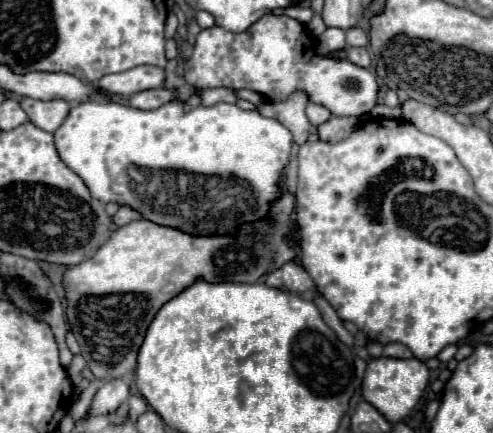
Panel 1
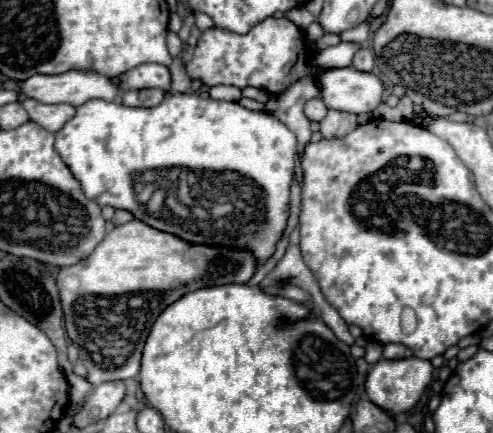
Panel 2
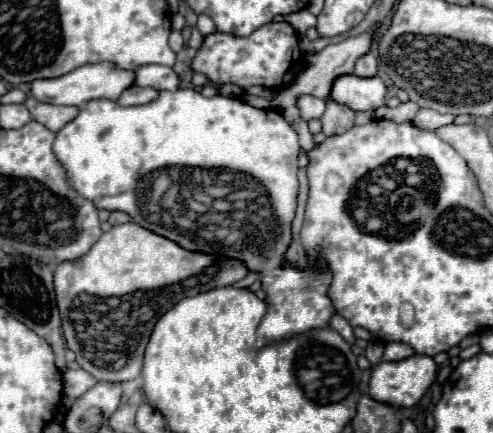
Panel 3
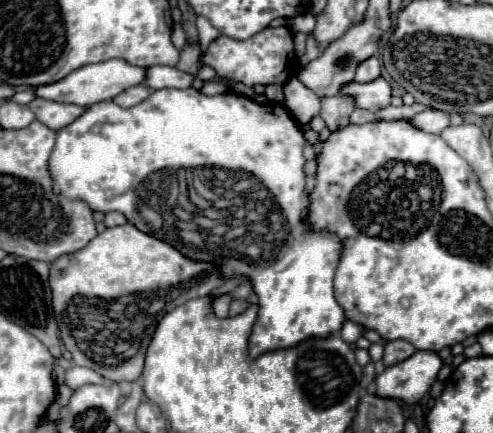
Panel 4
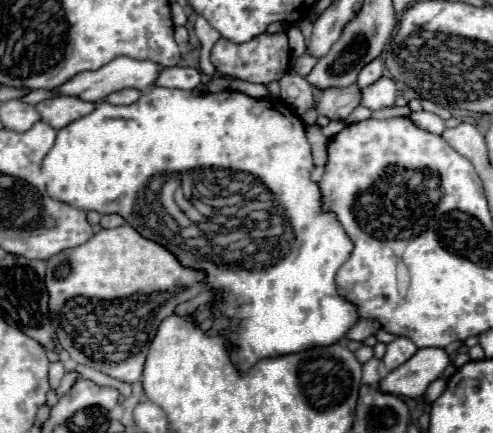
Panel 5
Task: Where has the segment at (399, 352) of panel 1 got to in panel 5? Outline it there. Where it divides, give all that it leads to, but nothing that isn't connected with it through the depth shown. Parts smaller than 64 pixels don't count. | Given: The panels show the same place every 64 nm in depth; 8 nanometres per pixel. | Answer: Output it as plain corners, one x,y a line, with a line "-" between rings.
400,336
400,338
396,338
394,342
388,344
388,350
386,350
382,362
384,362
386,370
392,372
394,368
398,368
398,366
404,364
406,360
410,360
416,352
418,352
418,346
416,346
412,340

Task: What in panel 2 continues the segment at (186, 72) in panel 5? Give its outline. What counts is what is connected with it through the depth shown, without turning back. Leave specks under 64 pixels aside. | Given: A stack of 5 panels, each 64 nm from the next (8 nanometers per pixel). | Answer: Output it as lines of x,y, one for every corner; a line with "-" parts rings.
142,64
136,66
122,76
116,78
122,84
122,90
140,90
140,88
160,88
160,90
170,90
172,78
168,66
162,64

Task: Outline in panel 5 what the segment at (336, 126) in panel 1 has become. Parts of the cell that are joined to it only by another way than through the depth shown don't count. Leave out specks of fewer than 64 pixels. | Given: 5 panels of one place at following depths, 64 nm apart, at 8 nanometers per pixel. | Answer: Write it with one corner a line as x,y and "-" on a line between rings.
356,84
348,88
326,88
322,90
318,112
328,116
330,120
346,120
348,114
360,104
360,98
362,90

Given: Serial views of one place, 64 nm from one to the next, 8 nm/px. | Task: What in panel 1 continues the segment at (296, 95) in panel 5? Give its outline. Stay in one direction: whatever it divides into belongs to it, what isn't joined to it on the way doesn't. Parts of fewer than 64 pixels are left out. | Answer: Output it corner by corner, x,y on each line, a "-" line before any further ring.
310,102
308,108
306,108
306,116
308,116
308,120
310,120
314,126
320,126
320,124
324,124
324,122
330,118
330,112
328,112
324,106

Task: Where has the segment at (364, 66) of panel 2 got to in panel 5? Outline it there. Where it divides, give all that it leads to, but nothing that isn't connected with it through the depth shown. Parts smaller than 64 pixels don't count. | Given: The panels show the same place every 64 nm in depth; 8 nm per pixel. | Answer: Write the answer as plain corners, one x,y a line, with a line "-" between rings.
376,58
376,60
372,60
370,64
366,64
366,66
362,68
362,72
360,72
360,76
358,76
358,86
360,86
360,88
366,88
366,86
374,84
374,82
380,80
380,78
382,78
382,60

